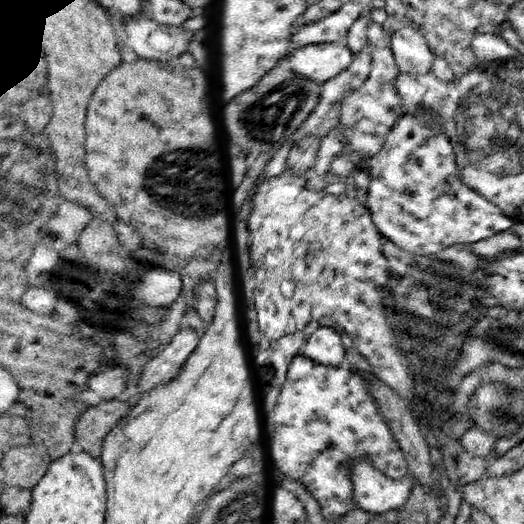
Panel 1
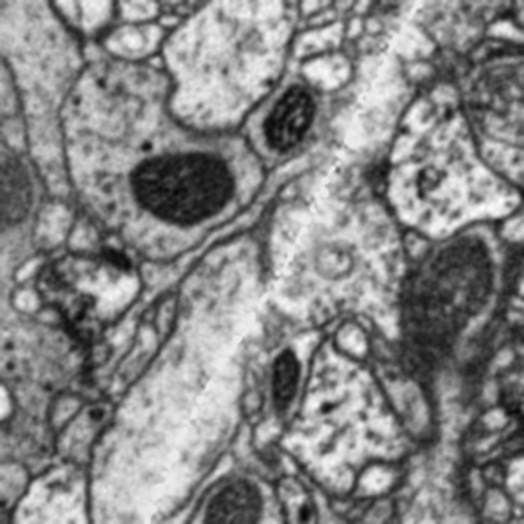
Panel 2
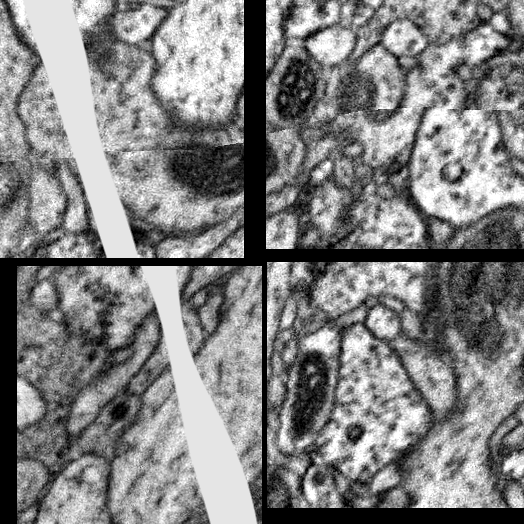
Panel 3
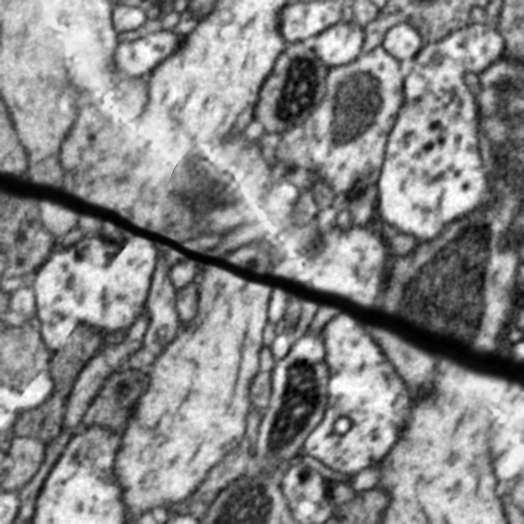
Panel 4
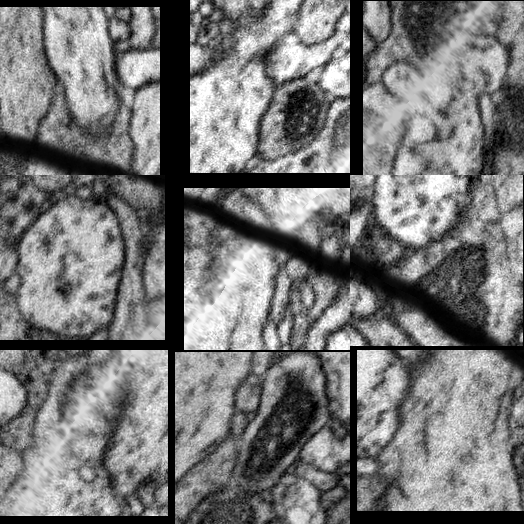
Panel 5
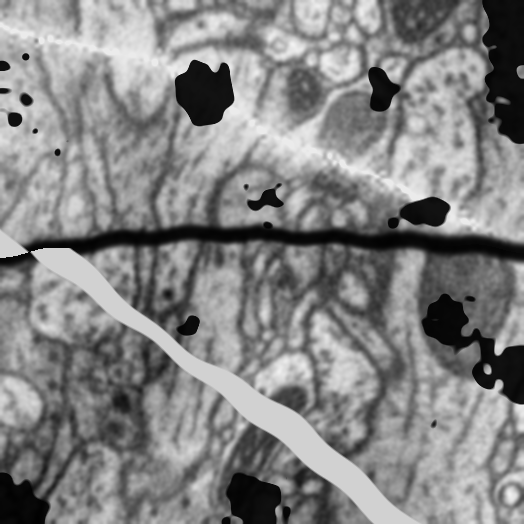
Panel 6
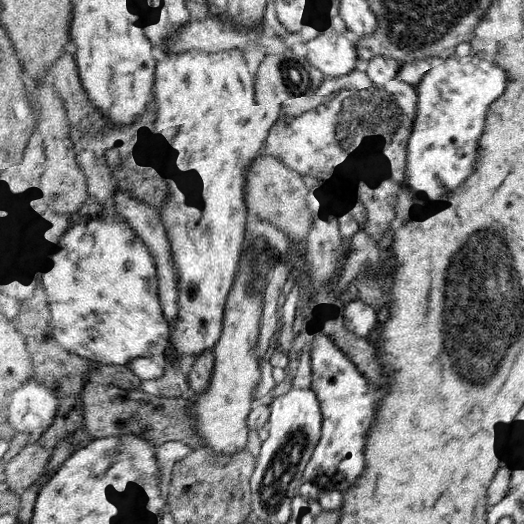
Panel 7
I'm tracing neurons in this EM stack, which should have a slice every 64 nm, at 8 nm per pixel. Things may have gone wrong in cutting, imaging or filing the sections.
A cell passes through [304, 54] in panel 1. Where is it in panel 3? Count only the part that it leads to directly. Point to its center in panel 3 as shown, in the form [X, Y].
[329, 47]

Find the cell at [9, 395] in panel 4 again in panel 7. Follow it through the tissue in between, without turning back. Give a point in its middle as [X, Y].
[35, 406]

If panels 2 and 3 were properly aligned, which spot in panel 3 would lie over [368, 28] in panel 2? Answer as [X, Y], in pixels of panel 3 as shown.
[366, 4]

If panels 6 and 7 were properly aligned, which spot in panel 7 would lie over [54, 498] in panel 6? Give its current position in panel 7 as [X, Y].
[51, 494]

